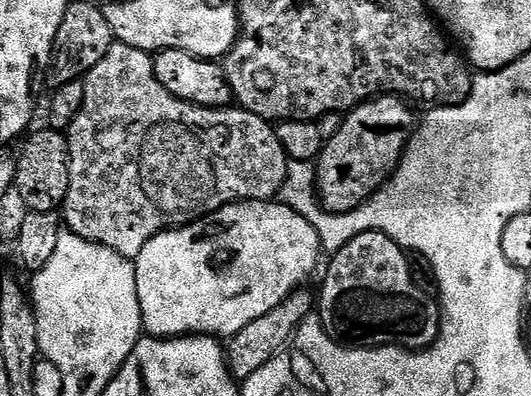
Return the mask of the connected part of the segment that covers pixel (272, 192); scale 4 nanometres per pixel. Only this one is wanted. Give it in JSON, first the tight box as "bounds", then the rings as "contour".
{"bounds":[62,42,290,260],"contour":[[[113,42],[111,49],[106,53],[106,57],[102,57],[102,61],[98,61],[98,65],[94,65],[94,69],[90,69],[88,74],[84,76],[82,82],[84,85],[84,96],[82,97],[82,109],[78,109],[78,117],[74,117],[74,121],[68,128],[66,134],[68,136],[68,148],[70,149],[70,189],[64,198],[64,206],[62,208],[62,223],[67,230],[72,231],[80,237],[86,237],[86,241],[94,241],[106,245],[110,249],[114,249],[118,253],[122,253],[127,259],[135,260],[136,254],[146,245],[146,241],[150,241],[158,233],[170,230],[171,227],[185,227],[187,223],[192,223],[195,219],[200,219],[203,215],[208,215],[212,211],[222,209],[227,203],[239,203],[250,199],[266,199],[275,200],[279,196],[282,185],[286,181],[286,173],[290,170],[290,158],[286,149],[283,148],[282,141],[277,135],[277,128],[271,122],[262,117],[258,117],[254,112],[249,111],[239,105],[229,105],[226,107],[199,107],[193,103],[182,101],[178,97],[174,97],[174,93],[170,93],[170,89],[162,89],[162,81],[158,81],[158,77],[154,73],[154,65],[152,64],[153,56],[142,49],[134,49],[125,43]]]}

